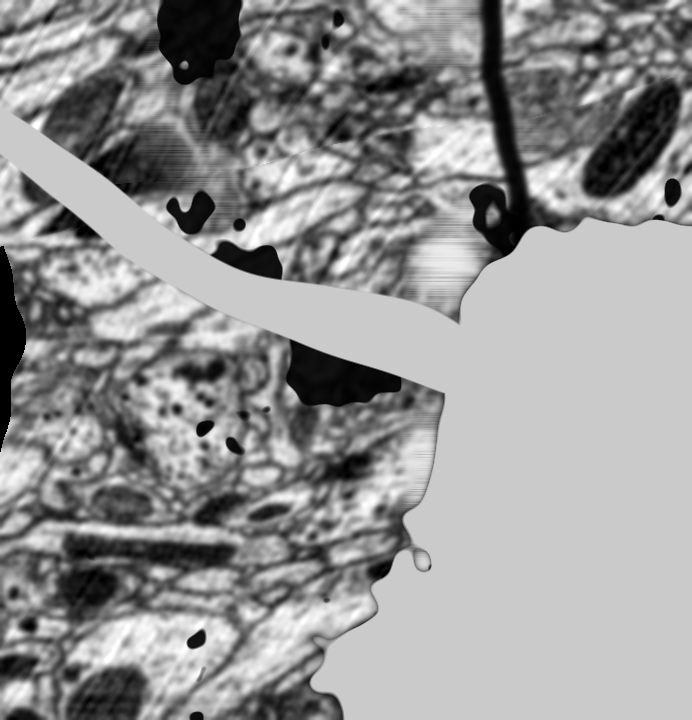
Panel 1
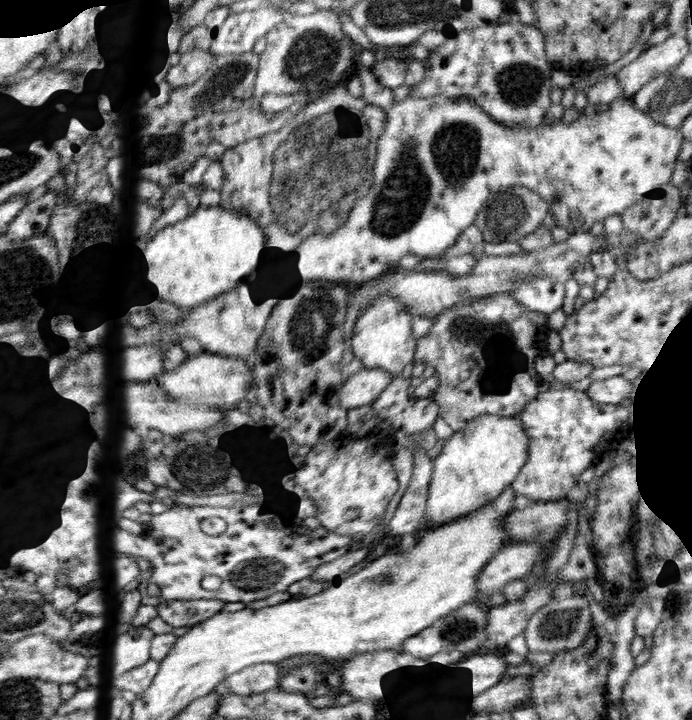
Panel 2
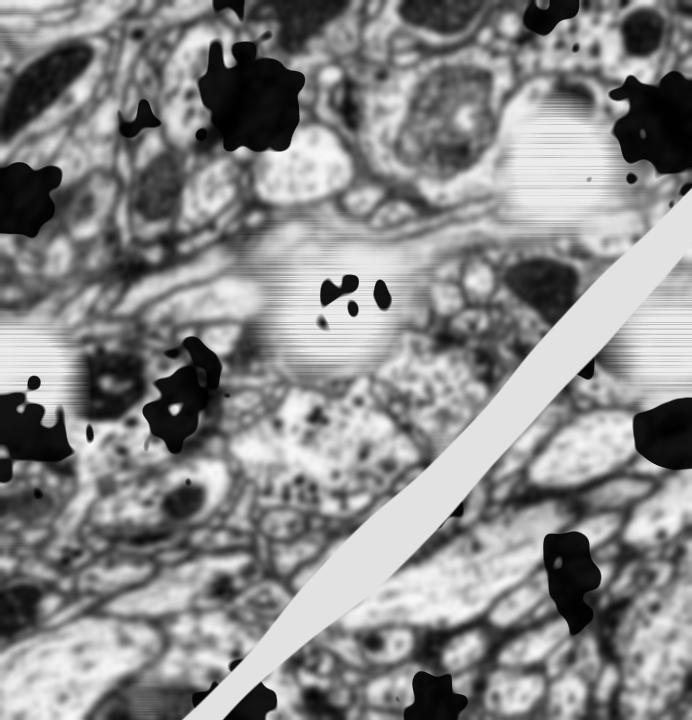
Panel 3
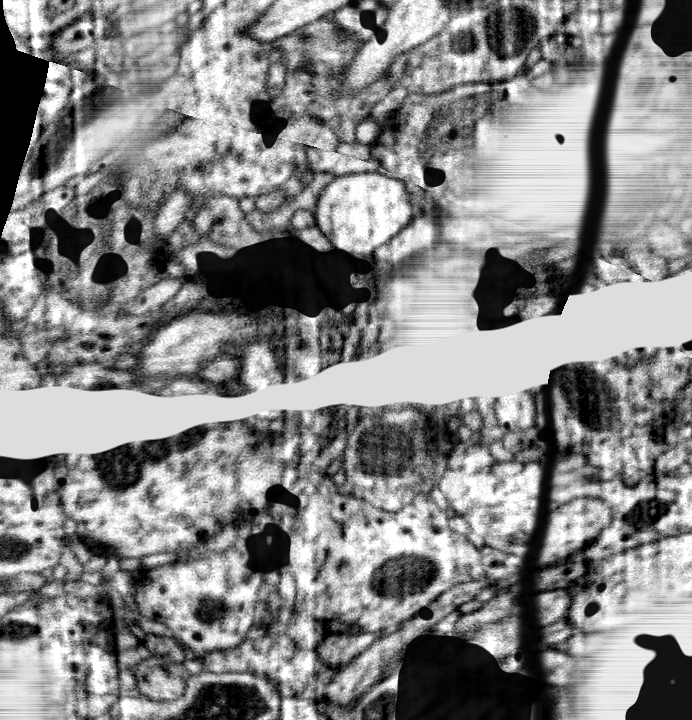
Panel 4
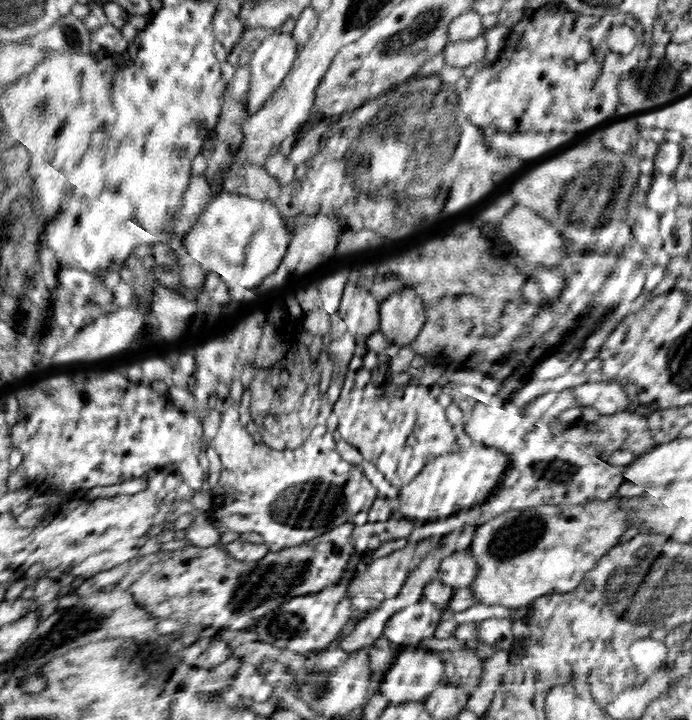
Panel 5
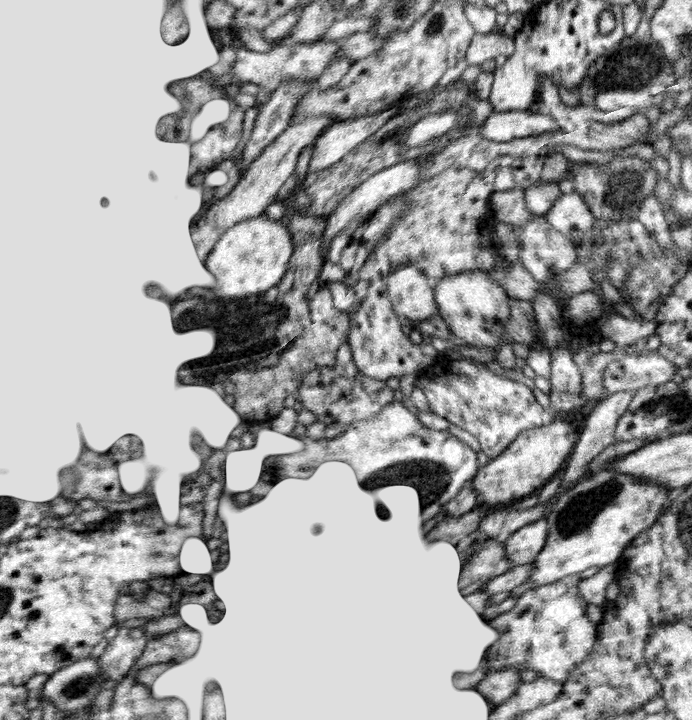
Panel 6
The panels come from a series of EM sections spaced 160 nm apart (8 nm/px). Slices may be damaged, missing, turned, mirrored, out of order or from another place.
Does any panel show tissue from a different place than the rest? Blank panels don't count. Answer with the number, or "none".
none

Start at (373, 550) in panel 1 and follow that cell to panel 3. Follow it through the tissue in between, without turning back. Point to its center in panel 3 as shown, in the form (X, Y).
(280, 524)

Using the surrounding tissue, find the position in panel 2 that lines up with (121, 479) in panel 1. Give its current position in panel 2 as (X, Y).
(17, 593)

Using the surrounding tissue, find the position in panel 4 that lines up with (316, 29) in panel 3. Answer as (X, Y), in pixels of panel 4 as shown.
(355, 62)

